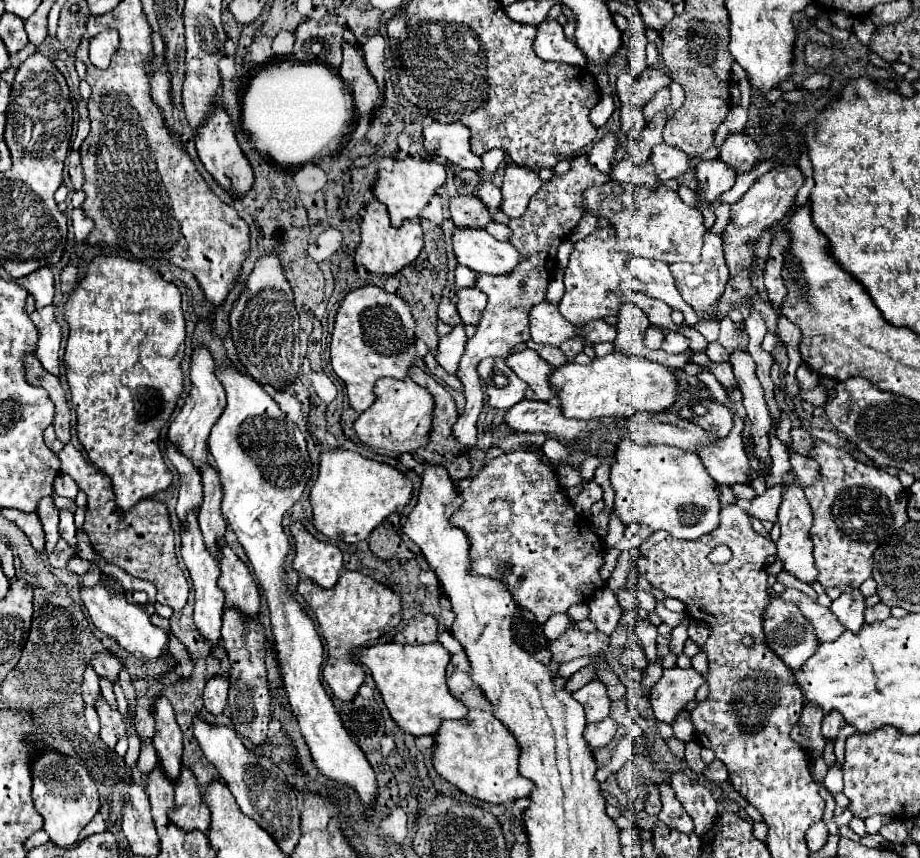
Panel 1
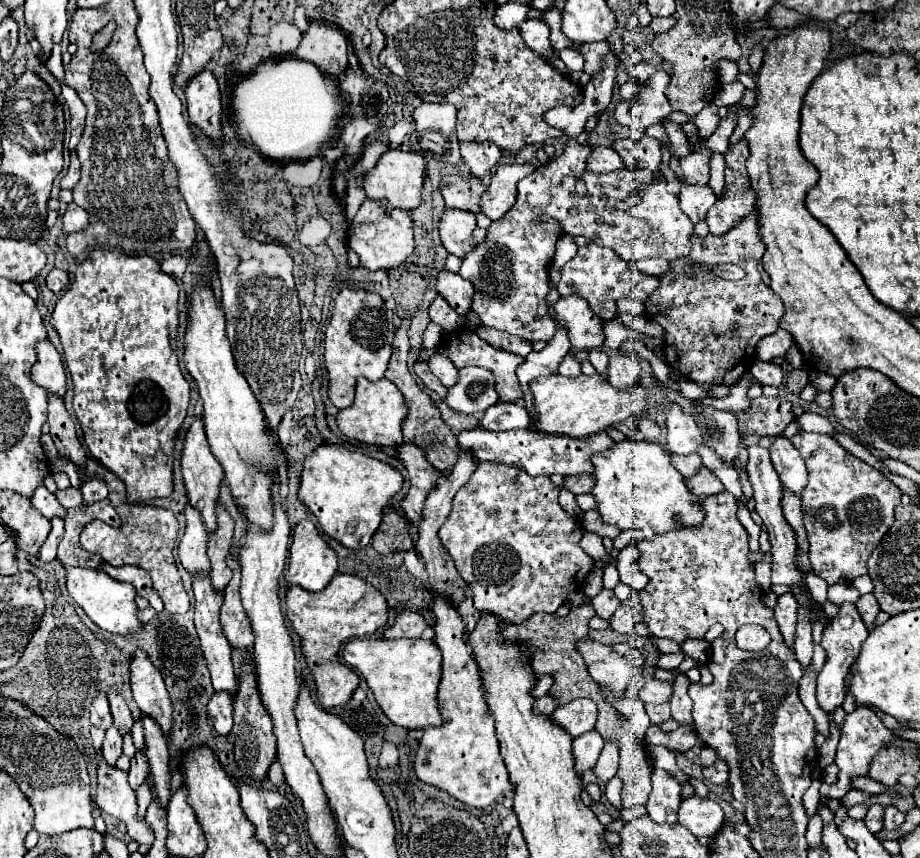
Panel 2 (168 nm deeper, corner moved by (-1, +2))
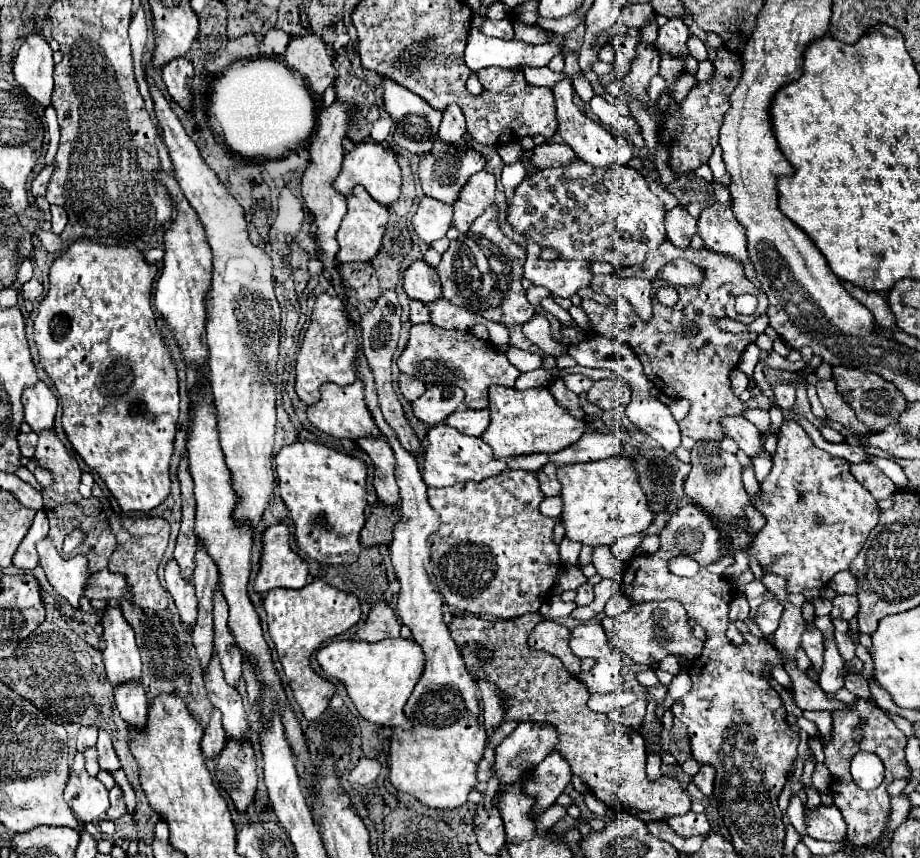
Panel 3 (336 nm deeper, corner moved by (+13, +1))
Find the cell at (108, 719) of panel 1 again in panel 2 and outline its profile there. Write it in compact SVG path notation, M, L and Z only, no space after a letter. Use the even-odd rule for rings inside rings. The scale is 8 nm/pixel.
M111 727L103 741L103 757L109 765L115 765L117 759L121 757L121 743L123 743L123 739L121 739L119 731L115 727Z

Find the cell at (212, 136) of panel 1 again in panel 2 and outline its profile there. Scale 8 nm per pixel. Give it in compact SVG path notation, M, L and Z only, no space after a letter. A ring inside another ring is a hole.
M209 69L193 75L185 87L187 111L195 125L199 125L215 143L221 143L221 93Z

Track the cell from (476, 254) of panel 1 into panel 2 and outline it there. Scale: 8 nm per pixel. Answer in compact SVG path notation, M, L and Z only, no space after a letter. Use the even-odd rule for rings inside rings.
M445 209L439 221L439 237L443 247L457 257L473 249L471 233L475 229L475 215L459 209Z

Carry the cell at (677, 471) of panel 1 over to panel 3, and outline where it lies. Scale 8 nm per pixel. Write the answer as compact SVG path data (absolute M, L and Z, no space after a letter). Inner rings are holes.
M619 454L597 462L559 466L557 478L563 484L561 518L565 520L565 538L569 540L589 546L615 544L623 536L643 532L655 518L651 502L639 484L633 458Z

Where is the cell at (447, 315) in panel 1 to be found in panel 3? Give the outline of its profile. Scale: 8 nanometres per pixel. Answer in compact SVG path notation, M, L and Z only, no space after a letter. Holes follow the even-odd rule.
M411 300L411 324L421 324L421 322L429 322L431 320L431 314L429 314L429 306L425 302L419 302L419 300Z

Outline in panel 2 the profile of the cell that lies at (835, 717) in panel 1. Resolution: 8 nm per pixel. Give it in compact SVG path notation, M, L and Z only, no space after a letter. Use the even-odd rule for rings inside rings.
M843 603L839 607L839 615L835 619L831 619L829 629L823 631L821 647L827 653L827 661L825 661L819 677L817 677L817 701L819 701L823 711L833 713L835 707L839 707L843 703L843 699L845 699L845 681L843 679L845 679L849 667L853 665L853 661L857 659L857 655L861 651L861 645L867 639L867 635L869 635L869 629L861 621L853 603Z

